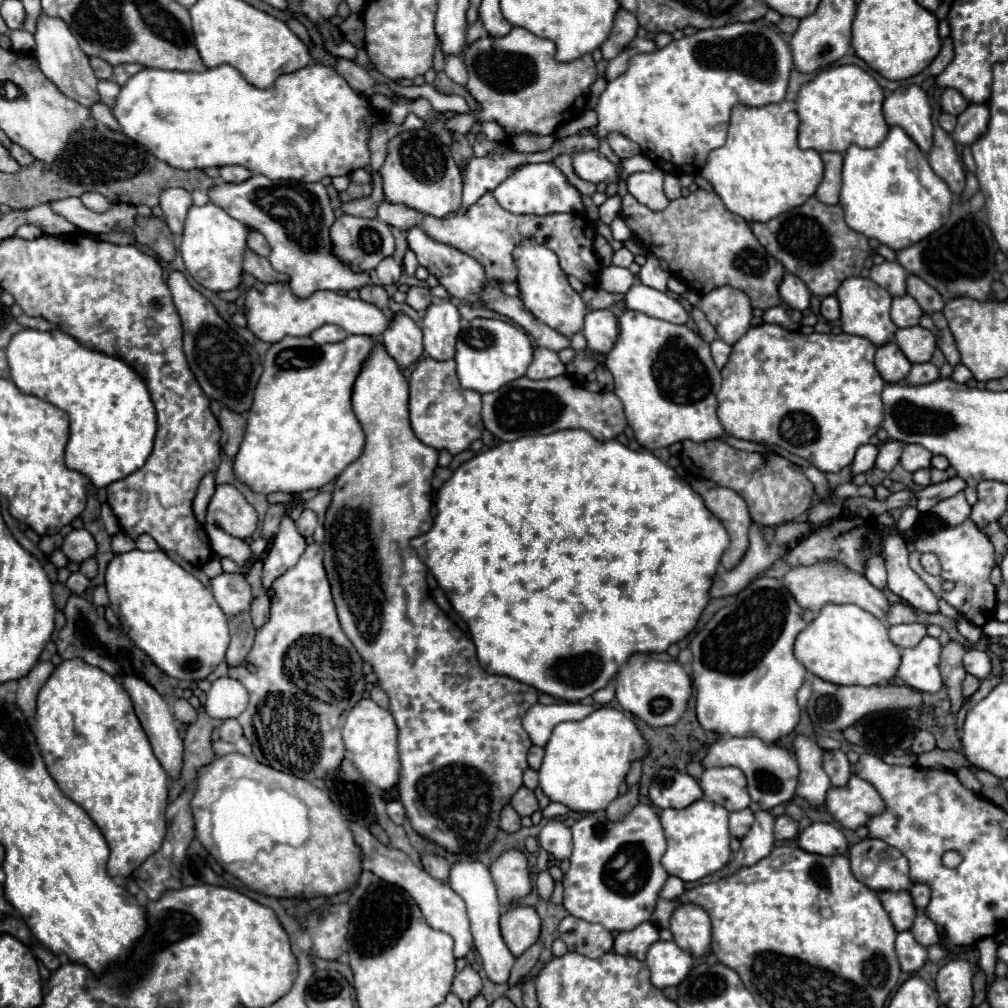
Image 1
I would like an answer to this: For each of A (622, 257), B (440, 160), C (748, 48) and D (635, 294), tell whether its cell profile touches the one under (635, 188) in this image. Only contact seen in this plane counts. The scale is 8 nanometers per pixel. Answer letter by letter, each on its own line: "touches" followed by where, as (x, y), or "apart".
A: apart
B: apart
C: touches (660, 170)
D: apart

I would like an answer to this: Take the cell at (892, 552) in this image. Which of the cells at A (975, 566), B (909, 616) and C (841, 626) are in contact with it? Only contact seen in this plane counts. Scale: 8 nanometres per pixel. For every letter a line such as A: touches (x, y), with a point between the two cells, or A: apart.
A: touches (919, 575)
B: touches (909, 605)
C: apart

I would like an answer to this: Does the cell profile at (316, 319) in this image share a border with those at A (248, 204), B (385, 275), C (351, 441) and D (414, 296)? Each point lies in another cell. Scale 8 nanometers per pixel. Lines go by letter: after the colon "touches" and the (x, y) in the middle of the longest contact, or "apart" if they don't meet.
A: touches (312, 292)
B: apart
C: touches (290, 336)
D: apart

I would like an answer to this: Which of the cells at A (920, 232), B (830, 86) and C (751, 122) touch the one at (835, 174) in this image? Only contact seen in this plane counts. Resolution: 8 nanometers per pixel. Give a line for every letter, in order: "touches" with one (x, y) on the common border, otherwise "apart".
A: touches (841, 178)
B: touches (832, 151)
C: touches (823, 173)

